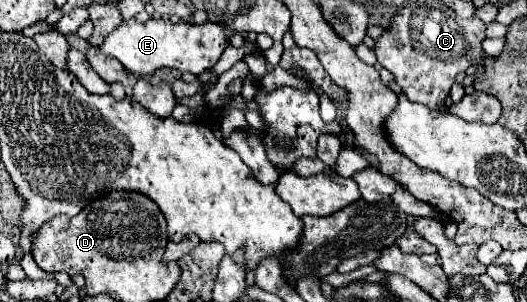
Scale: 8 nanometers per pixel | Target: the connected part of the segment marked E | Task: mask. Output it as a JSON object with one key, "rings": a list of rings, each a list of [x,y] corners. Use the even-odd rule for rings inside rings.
{"rings":[[[136,19],[124,21],[116,33],[108,35],[106,41],[100,45],[100,51],[118,59],[126,71],[138,75],[138,77],[150,77],[156,69],[168,67],[176,69],[180,73],[190,71],[194,75],[204,73],[210,69],[222,55],[222,51],[228,47],[228,39],[224,35],[224,29],[216,23],[204,23],[204,25],[190,25],[184,21],[170,23],[168,19],[150,19],[146,23],[138,23]]]}

